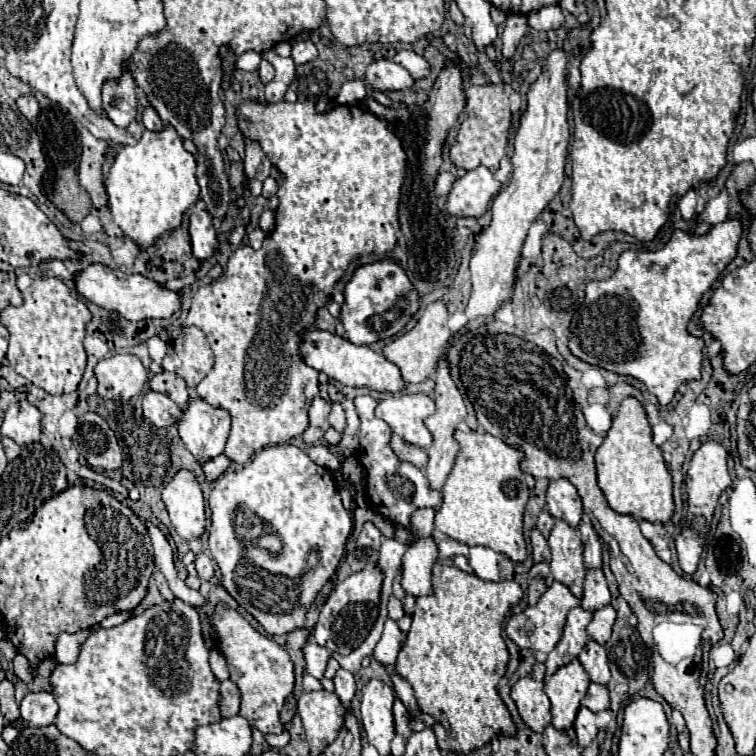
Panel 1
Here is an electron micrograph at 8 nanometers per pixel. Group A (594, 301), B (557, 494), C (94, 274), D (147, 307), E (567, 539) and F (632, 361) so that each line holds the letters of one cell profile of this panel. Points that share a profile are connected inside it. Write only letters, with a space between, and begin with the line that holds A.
A F
B
C D
E

